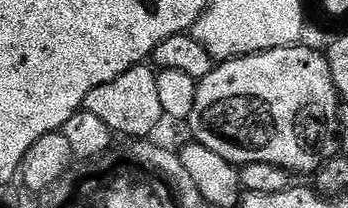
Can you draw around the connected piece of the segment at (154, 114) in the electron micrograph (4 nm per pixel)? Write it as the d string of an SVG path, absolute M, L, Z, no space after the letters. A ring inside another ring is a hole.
M139 65L128 69L128 73L120 73L116 81L107 81L105 85L96 85L92 93L88 93L84 109L100 117L104 125L115 136L126 139L145 139L153 136L154 130L164 123L164 116L160 109L160 96L156 86L158 71L150 65Z

